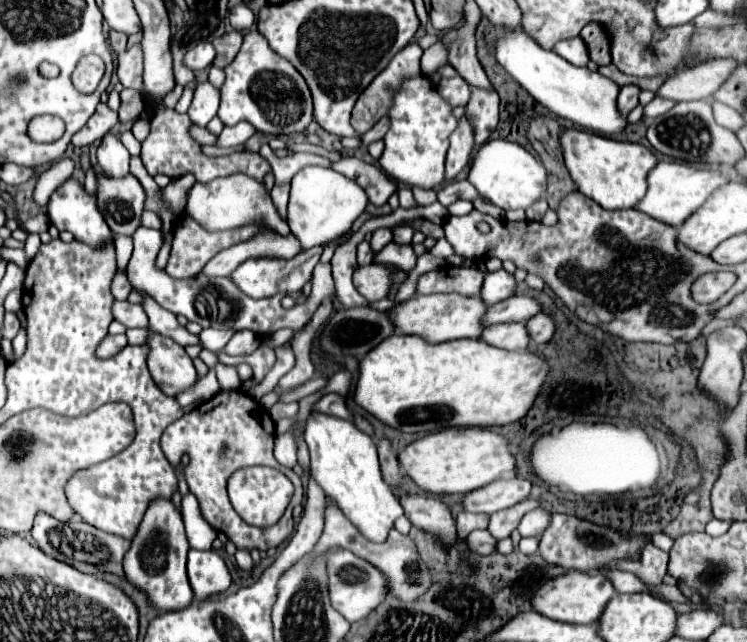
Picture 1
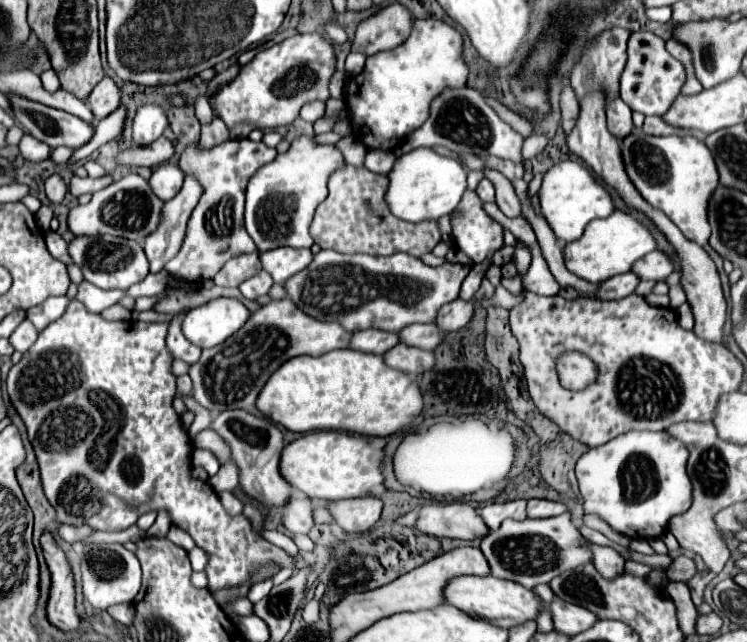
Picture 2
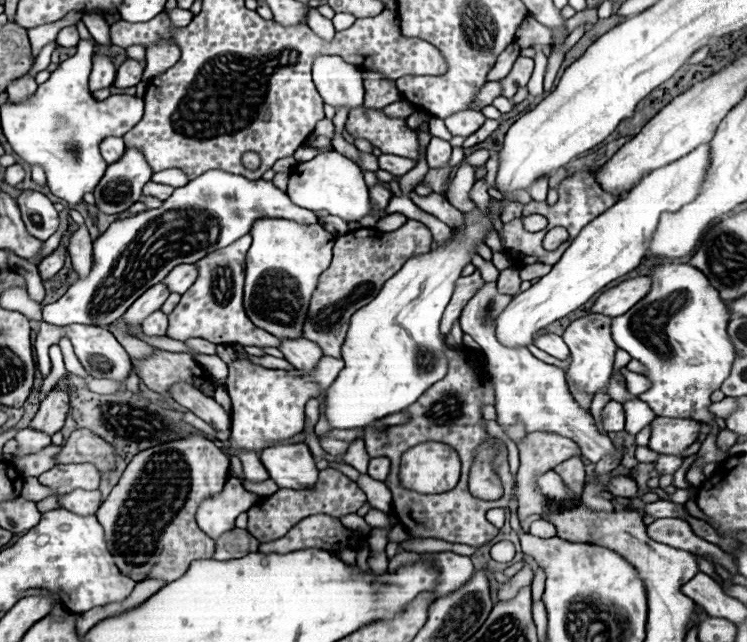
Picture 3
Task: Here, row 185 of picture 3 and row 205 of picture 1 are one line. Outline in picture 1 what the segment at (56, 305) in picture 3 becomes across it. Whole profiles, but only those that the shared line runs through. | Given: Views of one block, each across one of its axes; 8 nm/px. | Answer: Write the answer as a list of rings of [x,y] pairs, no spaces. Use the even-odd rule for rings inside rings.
[[[234,174],[226,178],[216,178],[214,182],[208,184],[194,184],[192,190],[188,192],[188,204],[186,204],[186,214],[190,214],[196,222],[206,226],[206,230],[230,230],[238,228],[242,224],[264,223],[272,226],[278,234],[288,236],[290,228],[288,224],[278,216],[270,196],[266,194],[264,186],[258,180],[246,178],[244,174]]]

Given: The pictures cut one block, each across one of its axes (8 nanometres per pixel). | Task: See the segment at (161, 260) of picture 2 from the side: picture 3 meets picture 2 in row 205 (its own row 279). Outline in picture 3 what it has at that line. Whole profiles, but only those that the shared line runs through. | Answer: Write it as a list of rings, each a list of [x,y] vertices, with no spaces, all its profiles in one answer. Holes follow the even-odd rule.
[[[192,264],[192,266],[176,266],[164,280],[166,286],[170,286],[170,292],[184,294],[196,282],[196,276],[198,276],[198,268],[196,264]]]

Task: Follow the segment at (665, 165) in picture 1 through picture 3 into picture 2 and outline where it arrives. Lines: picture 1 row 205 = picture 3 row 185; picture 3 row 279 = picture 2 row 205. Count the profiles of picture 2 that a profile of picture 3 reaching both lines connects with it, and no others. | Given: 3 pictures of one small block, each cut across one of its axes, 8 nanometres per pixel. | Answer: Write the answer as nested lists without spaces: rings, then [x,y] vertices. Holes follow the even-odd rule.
[[[566,160],[558,162],[544,174],[540,188],[540,210],[546,216],[558,240],[574,242],[582,236],[584,228],[594,218],[608,218],[612,212],[616,212],[616,202],[606,184],[598,182],[594,172],[586,164]]]

